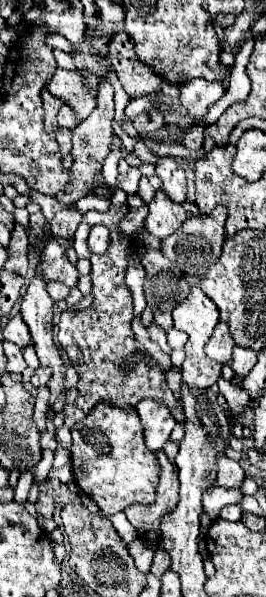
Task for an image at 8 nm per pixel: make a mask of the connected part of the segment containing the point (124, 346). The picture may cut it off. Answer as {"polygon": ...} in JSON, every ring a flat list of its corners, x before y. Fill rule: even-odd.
{"polygon":[[111,204,109,210,105,210,105,212,89,210,83,214,83,220,73,236,77,256,87,258,91,262,93,302,83,312,75,312,75,310,61,312,57,342,67,352,67,358,73,364,77,364,77,372,79,372,77,390,81,394,75,402,75,410,67,410,67,406,65,406,65,424,67,426,73,426,81,418,85,418,89,414,89,410,101,400,109,400,115,406,137,406,145,398,155,398,155,400,165,402,165,406,173,414,177,414,175,416,177,422,185,420,183,412,179,412,177,398,173,396,173,392,169,390,169,386,165,382,165,374,161,372,159,366,155,366,153,358,147,356,141,346,137,350,137,342,135,342,135,336,131,330,133,298,131,298,131,290,127,290,127,286,125,286,125,274,129,268,127,260,139,258,139,252,137,252,139,244,129,234,123,234,119,230,119,224,127,216,127,212,129,212,129,206,125,206,125,204,123,206],[95,224,103,224,111,232,111,246,103,256,93,256,87,246,89,230]]}

